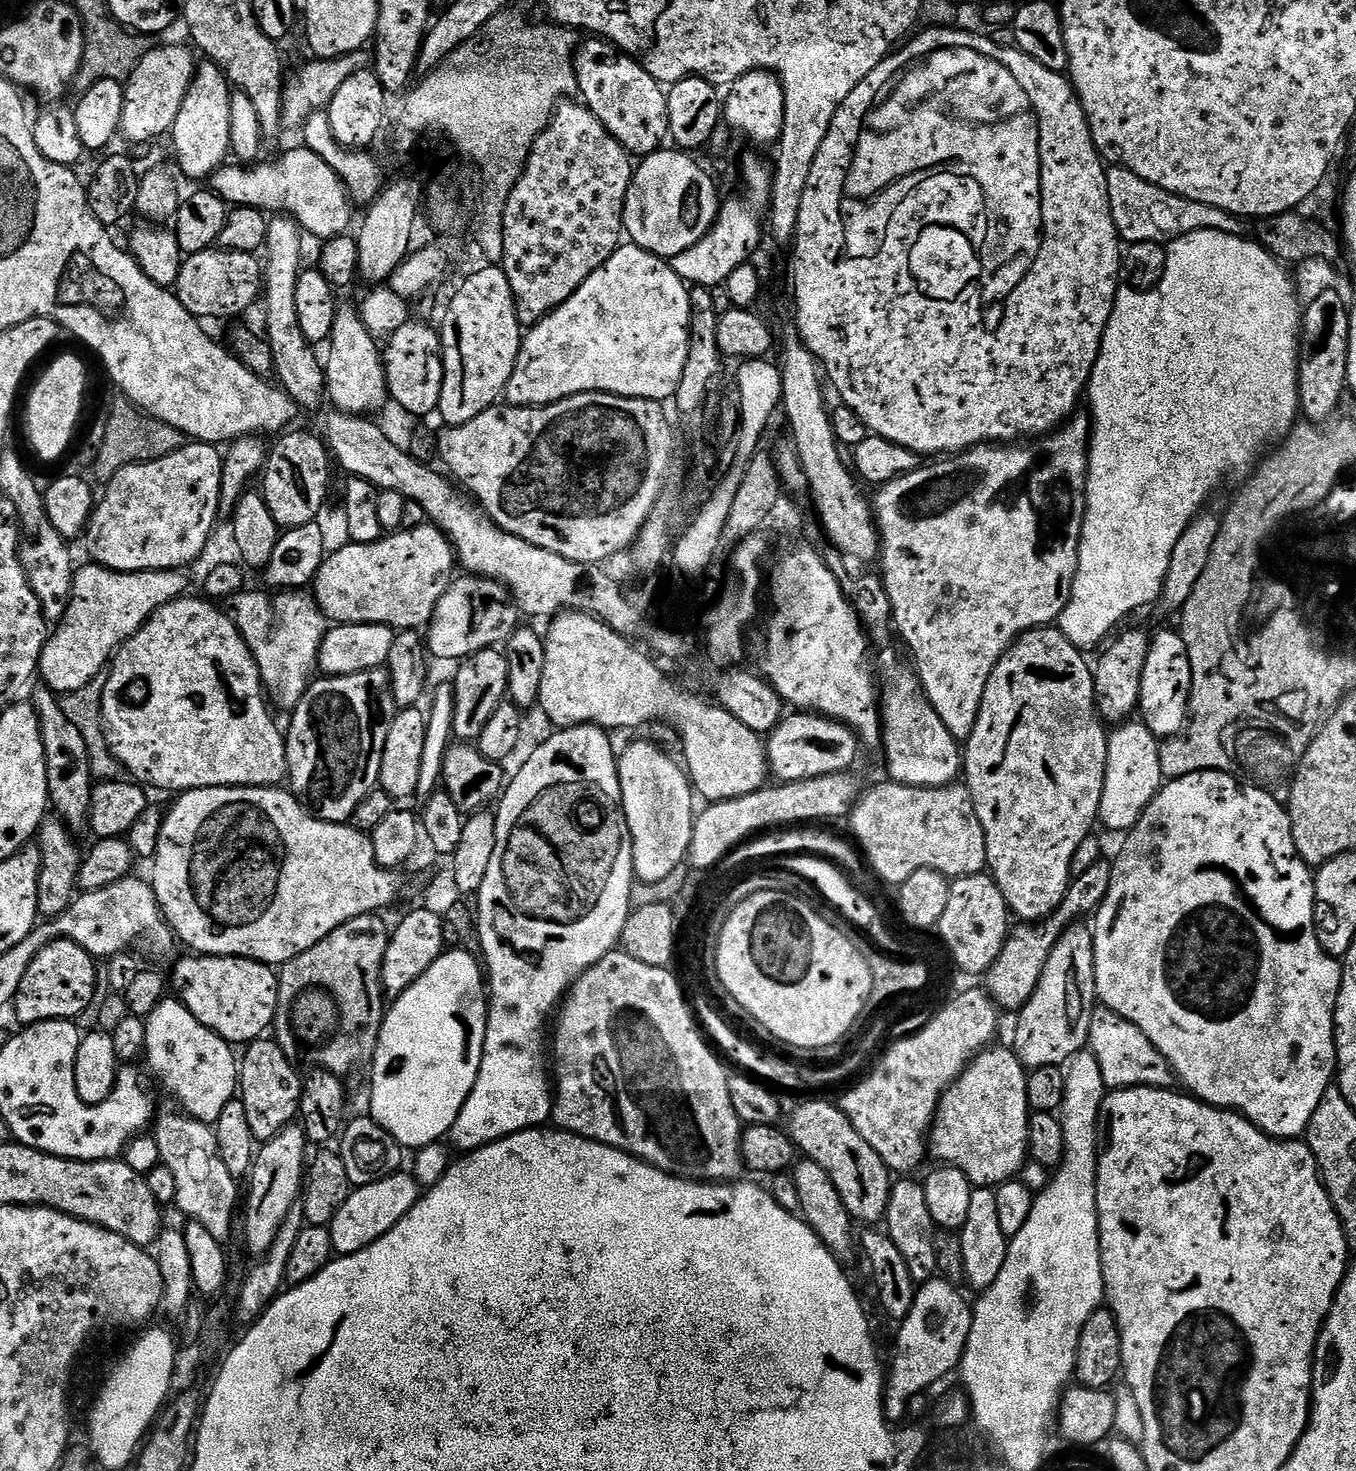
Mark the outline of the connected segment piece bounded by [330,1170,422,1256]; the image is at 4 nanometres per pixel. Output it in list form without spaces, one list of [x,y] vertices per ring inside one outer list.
[[[404,1170],[352,1190],[345,1204],[334,1214],[330,1225],[333,1253],[352,1256],[366,1250],[366,1246],[385,1236],[414,1207],[421,1195],[420,1183]]]

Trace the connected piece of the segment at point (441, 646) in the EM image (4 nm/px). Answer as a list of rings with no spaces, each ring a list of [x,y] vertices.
[[[464,574],[461,577],[461,580],[460,577],[453,579],[446,594],[442,594],[432,622],[426,628],[426,648],[435,659],[437,656],[440,660],[459,662],[484,648],[503,645],[518,626],[518,609],[512,593],[504,585],[483,576]]]

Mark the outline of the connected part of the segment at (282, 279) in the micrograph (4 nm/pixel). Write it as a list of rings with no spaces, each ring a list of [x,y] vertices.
[[[276,214],[268,221],[268,233],[263,251],[268,252],[268,261],[262,264],[262,305],[264,304],[264,328],[268,331],[266,344],[273,352],[275,379],[279,387],[299,409],[309,408],[316,412],[320,403],[325,403],[324,364],[316,357],[317,349],[302,334],[298,323],[298,305],[295,294],[298,291],[298,278],[302,271],[300,263],[304,260],[304,240],[302,229],[291,216]]]

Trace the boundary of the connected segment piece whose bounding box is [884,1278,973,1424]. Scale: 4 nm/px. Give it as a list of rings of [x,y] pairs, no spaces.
[[[933,1278],[917,1287],[914,1306],[899,1325],[896,1357],[886,1376],[884,1417],[889,1423],[901,1423],[912,1398],[959,1369],[966,1338],[970,1336],[973,1309],[960,1291],[957,1285],[943,1278]]]

